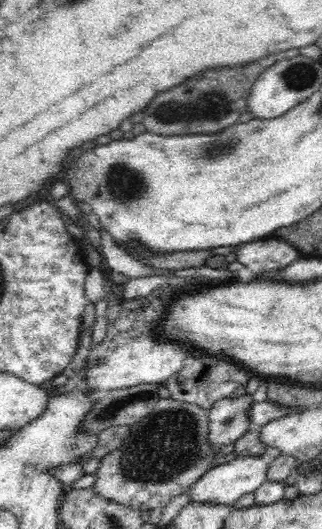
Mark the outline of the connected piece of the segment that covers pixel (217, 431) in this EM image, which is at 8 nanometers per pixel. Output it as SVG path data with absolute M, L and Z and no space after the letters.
M244 394L237 398L222 397L212 405L209 409L209 434L207 442L215 451L218 451L222 445L230 445L237 439L240 439L246 432L249 431L248 408L254 402L252 395Z

